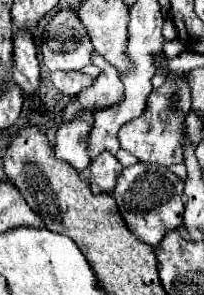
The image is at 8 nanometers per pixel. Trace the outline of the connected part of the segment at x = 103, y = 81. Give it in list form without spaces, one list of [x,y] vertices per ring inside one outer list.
[[[92,51],[92,65],[100,69],[100,75],[96,77],[96,83],[92,87],[88,87],[78,97],[74,97],[72,103],[64,109],[64,121],[70,121],[84,107],[102,109],[122,101],[122,83],[118,79],[116,67],[104,61],[104,57],[96,51]]]

